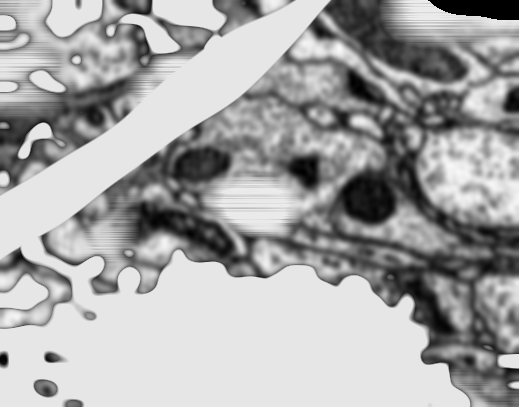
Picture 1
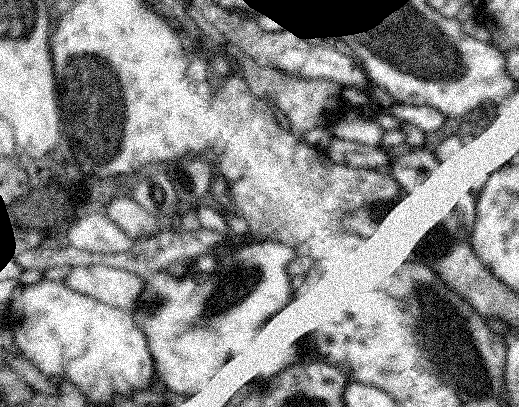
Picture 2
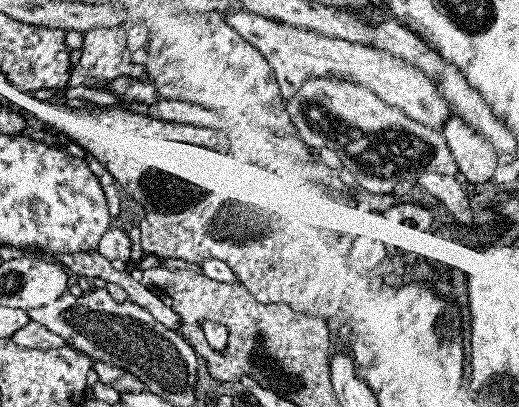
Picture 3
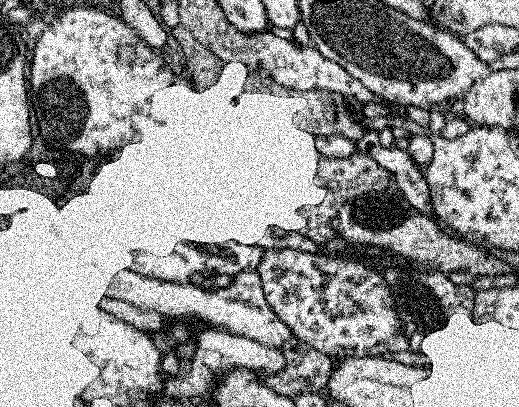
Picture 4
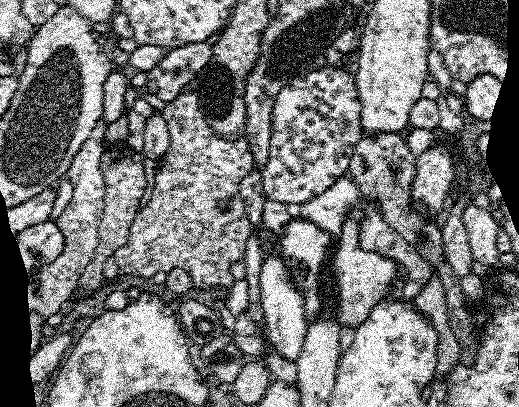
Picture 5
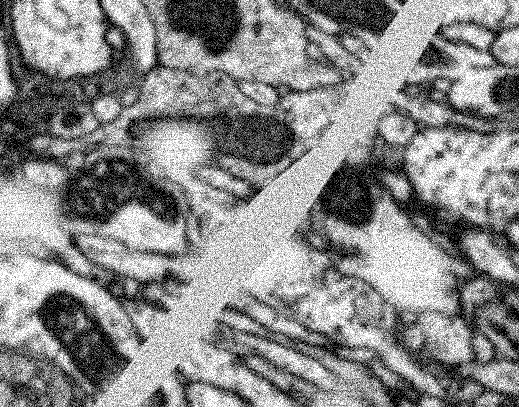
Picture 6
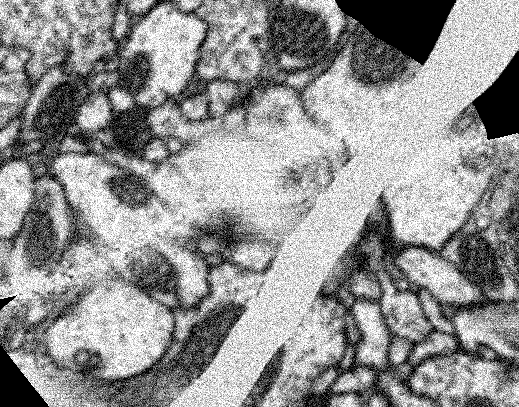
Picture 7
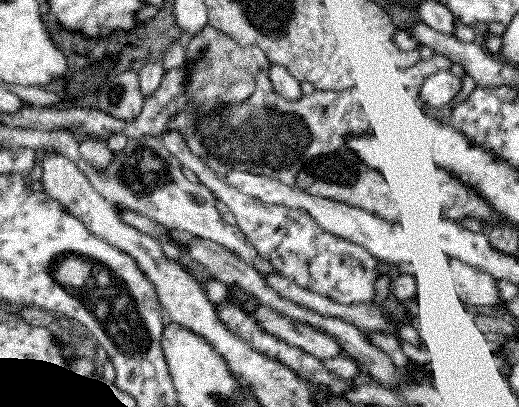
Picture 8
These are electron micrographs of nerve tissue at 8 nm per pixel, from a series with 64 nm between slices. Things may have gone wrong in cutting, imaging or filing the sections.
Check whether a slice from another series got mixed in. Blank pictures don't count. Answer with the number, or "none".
7

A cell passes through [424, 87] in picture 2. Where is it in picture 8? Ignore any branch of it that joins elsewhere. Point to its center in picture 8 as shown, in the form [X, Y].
[475, 0]

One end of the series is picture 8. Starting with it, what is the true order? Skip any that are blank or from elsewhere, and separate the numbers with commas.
8, 6, 3, 1, 4, 5, 2

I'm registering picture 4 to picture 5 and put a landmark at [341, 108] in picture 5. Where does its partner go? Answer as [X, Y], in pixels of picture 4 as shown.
[349, 334]

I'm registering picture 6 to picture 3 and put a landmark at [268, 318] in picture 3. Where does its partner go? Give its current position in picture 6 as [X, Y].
[214, 59]

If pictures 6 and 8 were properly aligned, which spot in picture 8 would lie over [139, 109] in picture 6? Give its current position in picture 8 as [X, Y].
[179, 85]

